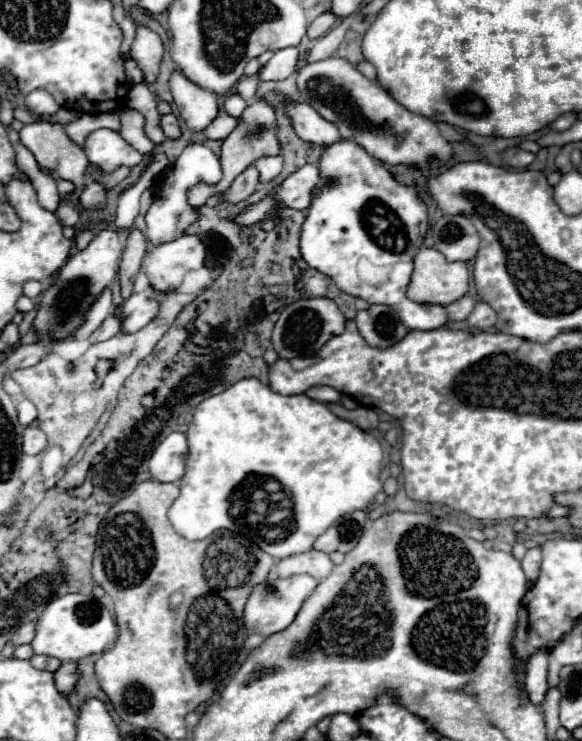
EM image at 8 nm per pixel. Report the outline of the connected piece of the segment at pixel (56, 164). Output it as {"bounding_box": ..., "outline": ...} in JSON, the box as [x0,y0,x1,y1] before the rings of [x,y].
{"bounding_box":[19,119,89,208],"outline":[[[41,119],[41,121],[37,121],[37,123],[25,125],[25,127],[19,131],[19,137],[21,137],[21,143],[35,155],[37,163],[39,163],[43,169],[51,169],[51,171],[55,171],[61,179],[67,179],[67,181],[75,183],[76,188],[73,194],[71,194],[70,200],[73,205],[79,208],[79,196],[83,191],[83,187],[85,187],[85,181],[87,181],[87,179],[85,179],[85,171],[87,171],[89,161],[87,161],[85,153],[81,151],[81,147],[75,145],[75,143],[65,135],[63,125]]]}

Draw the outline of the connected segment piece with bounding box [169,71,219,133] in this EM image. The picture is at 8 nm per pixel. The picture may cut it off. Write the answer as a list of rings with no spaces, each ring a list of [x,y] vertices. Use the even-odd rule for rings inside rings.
[[[175,71],[171,75],[171,93],[177,103],[179,115],[193,133],[201,133],[207,129],[207,125],[219,115],[219,101],[217,95],[211,91],[203,91],[201,87],[195,87],[189,79],[183,79],[181,71]]]

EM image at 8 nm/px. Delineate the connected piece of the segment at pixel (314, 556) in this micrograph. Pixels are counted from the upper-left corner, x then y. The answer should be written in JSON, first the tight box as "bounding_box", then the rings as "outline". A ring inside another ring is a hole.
{"bounding_box":[277,547,333,579],"outline":[[[311,547],[311,551],[307,553],[287,557],[277,565],[279,577],[307,573],[307,575],[313,575],[315,579],[325,579],[331,573],[331,569],[333,569],[333,561],[329,559],[329,555],[323,551],[315,551],[315,547]]]}

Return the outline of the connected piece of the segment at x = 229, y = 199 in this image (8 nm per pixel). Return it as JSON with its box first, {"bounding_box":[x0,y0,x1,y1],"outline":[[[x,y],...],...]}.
{"bounding_box":[221,165,259,203],"outline":[[[249,165],[241,175],[235,177],[231,187],[221,193],[221,201],[223,203],[239,203],[239,201],[247,199],[255,191],[257,183],[259,183],[259,173],[255,171],[253,165]]]}

